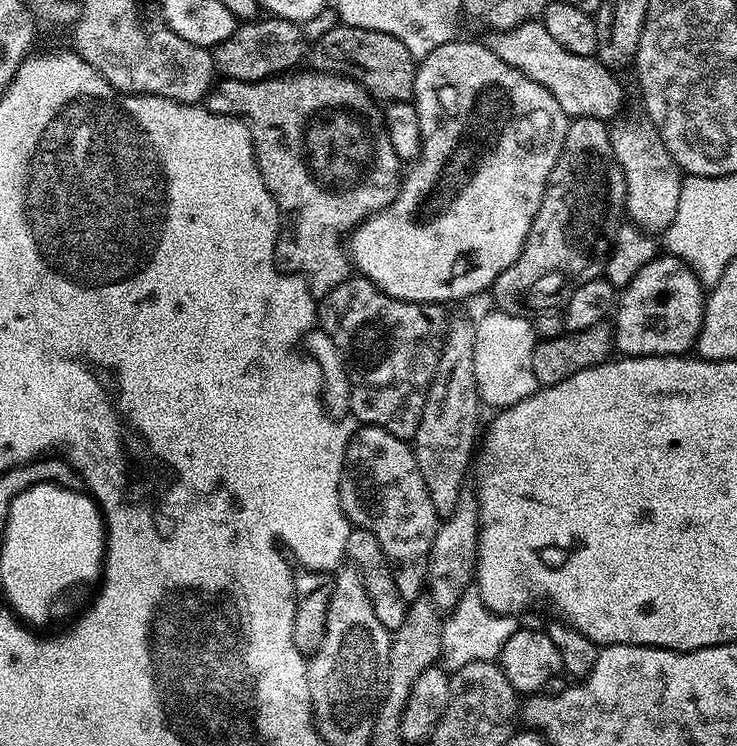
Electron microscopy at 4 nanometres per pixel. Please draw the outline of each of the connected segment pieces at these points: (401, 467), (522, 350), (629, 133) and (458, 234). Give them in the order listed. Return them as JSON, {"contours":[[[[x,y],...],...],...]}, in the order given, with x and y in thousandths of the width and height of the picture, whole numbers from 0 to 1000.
{"contours":[[[[506,568],[484,572],[467,610],[461,677],[474,702],[502,710],[513,721],[518,743],[532,757],[535,786],[540,786],[550,810],[571,803],[578,794],[583,737],[600,697],[592,690],[589,673],[583,673],[578,646],[573,646],[560,597]]],[[[668,416],[668,420],[645,433],[645,515],[653,538],[670,550],[700,543],[731,524],[733,516],[723,493],[730,449],[727,450],[723,437],[715,429],[715,425],[706,421]]],[[[878,160],[858,161],[853,166],[841,165],[829,168],[828,190],[849,244],[847,277],[851,294],[881,314],[900,314],[906,310],[909,298],[915,298],[915,287],[920,282],[924,228],[904,201],[893,174]]],[[[623,54],[601,59],[569,82],[558,138],[564,141],[564,157],[570,170],[570,206],[555,224],[560,225],[547,232],[537,269],[490,298],[469,322],[476,358],[482,363],[484,359],[488,363],[484,366],[502,377],[514,391],[522,391],[529,399],[548,402],[554,408],[592,410],[586,408],[608,408],[612,402],[635,402],[650,391],[661,393],[676,370],[706,345],[725,292],[735,276],[746,233],[763,206],[768,174],[773,165],[772,157],[767,155],[754,133],[739,118],[692,90],[666,63],[655,64],[654,60],[639,59],[635,54]]]]}

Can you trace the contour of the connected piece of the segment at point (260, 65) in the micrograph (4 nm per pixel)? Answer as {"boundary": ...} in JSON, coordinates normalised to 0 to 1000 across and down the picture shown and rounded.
{"boundary":[[[373,24],[343,25],[327,31],[307,51],[307,56],[286,66],[288,90],[305,107],[366,107],[381,99],[391,99],[407,79],[415,75],[415,54],[408,34]]]}

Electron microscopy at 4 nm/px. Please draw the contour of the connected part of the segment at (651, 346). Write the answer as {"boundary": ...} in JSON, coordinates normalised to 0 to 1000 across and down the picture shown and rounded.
{"boundary":[[[905,340],[883,349],[839,397],[833,413],[833,466],[852,480],[920,477],[943,462],[955,434],[953,382],[938,359]]]}

